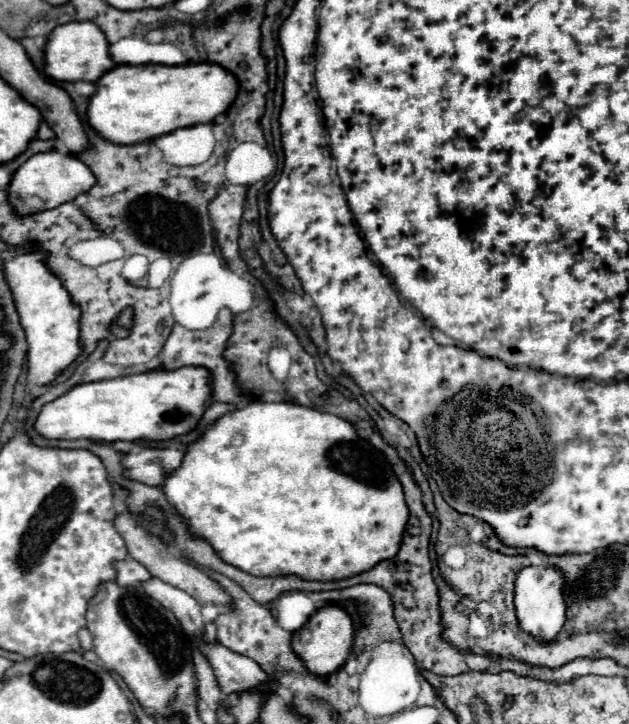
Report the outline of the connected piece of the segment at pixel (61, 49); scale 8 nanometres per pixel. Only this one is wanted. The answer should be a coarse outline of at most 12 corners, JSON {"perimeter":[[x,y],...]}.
{"perimeter":[[92,22],[54,28],[46,74],[96,82],[114,60]]}

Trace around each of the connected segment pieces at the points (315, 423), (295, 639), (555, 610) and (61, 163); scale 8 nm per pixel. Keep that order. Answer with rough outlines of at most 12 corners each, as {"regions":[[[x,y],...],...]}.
{"regions":[[[254,400],[162,488],[252,576],[400,548],[404,490],[348,420]],[[338,604],[316,610],[292,634],[312,674],[346,662],[356,630]],[[526,566],[516,578],[520,628],[542,642],[566,620],[564,572]],[[34,154],[14,172],[20,216],[88,192],[96,176],[78,156]]]}

